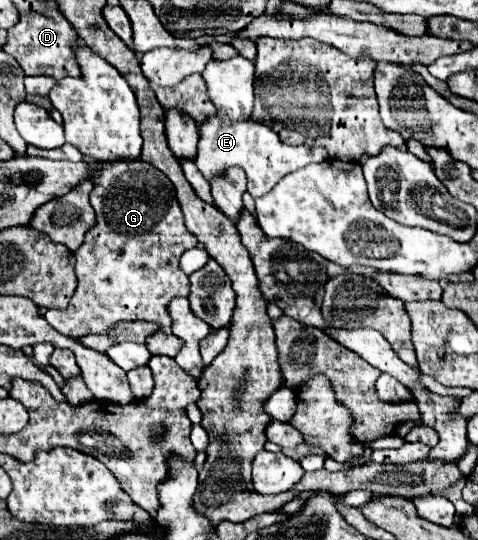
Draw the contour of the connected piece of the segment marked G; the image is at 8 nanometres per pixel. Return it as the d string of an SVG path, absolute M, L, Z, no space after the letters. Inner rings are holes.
M142 159L106 165L92 175L92 183L94 191L90 193L90 203L96 211L96 227L86 233L82 249L74 253L78 287L64 311L46 311L46 321L62 335L74 339L90 333L106 333L120 321L150 321L168 333L170 313L166 313L166 305L174 297L186 297L190 291L190 281L180 271L178 259L198 243L182 221L182 209L174 197L174 185L162 171Z

